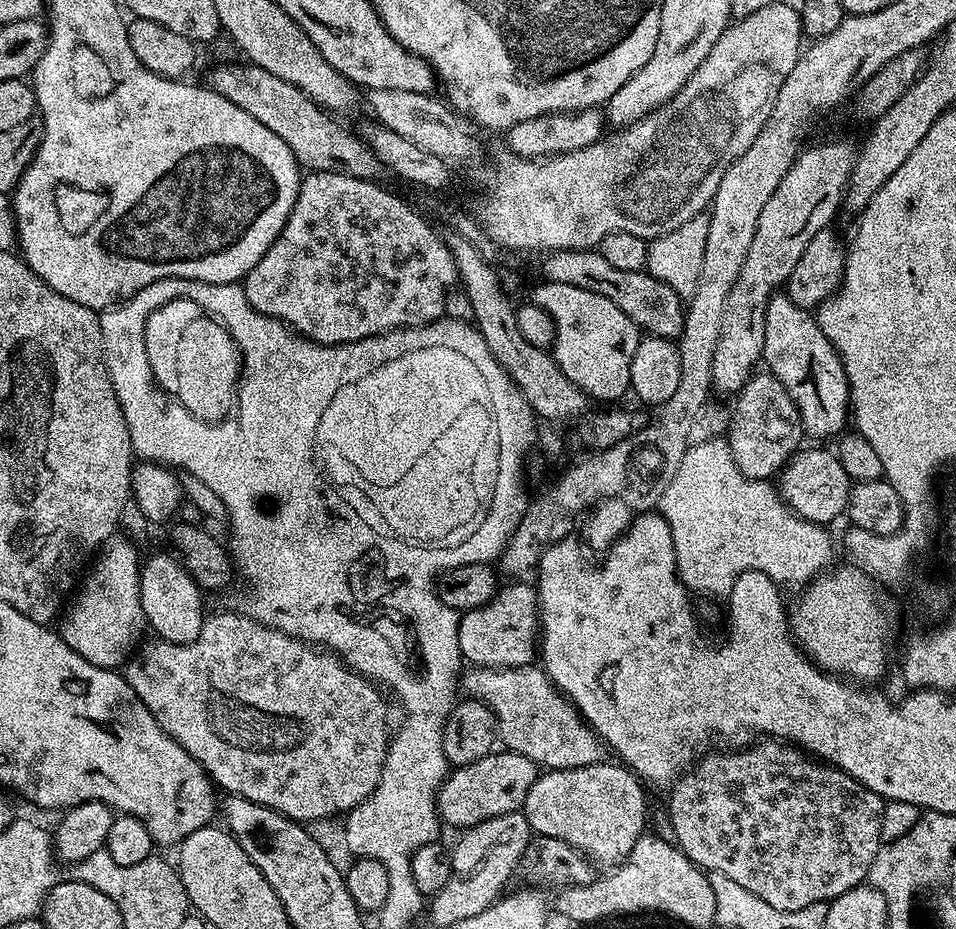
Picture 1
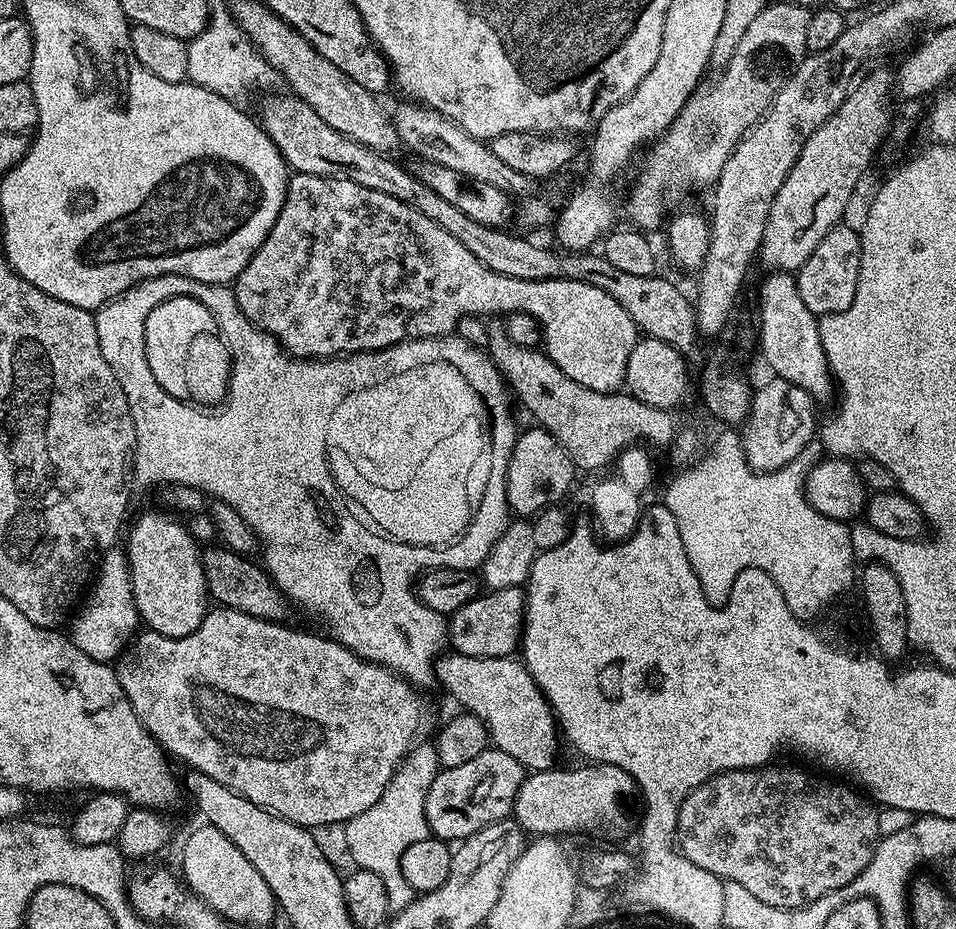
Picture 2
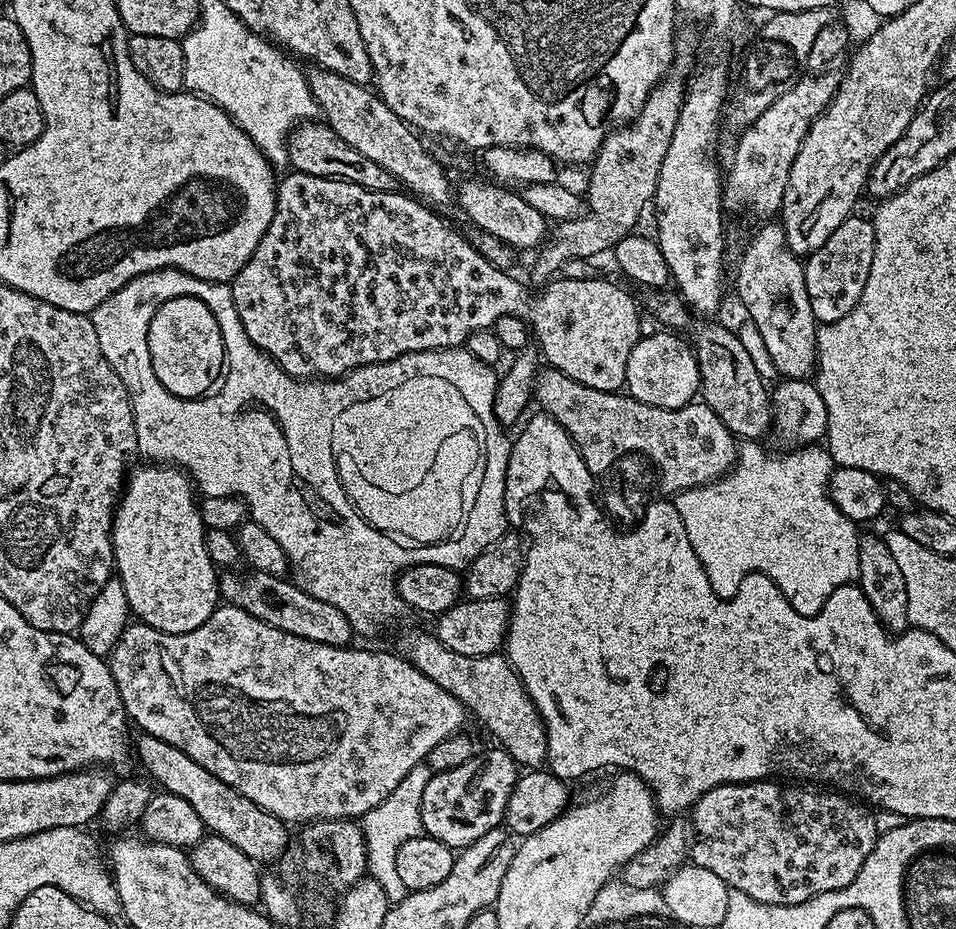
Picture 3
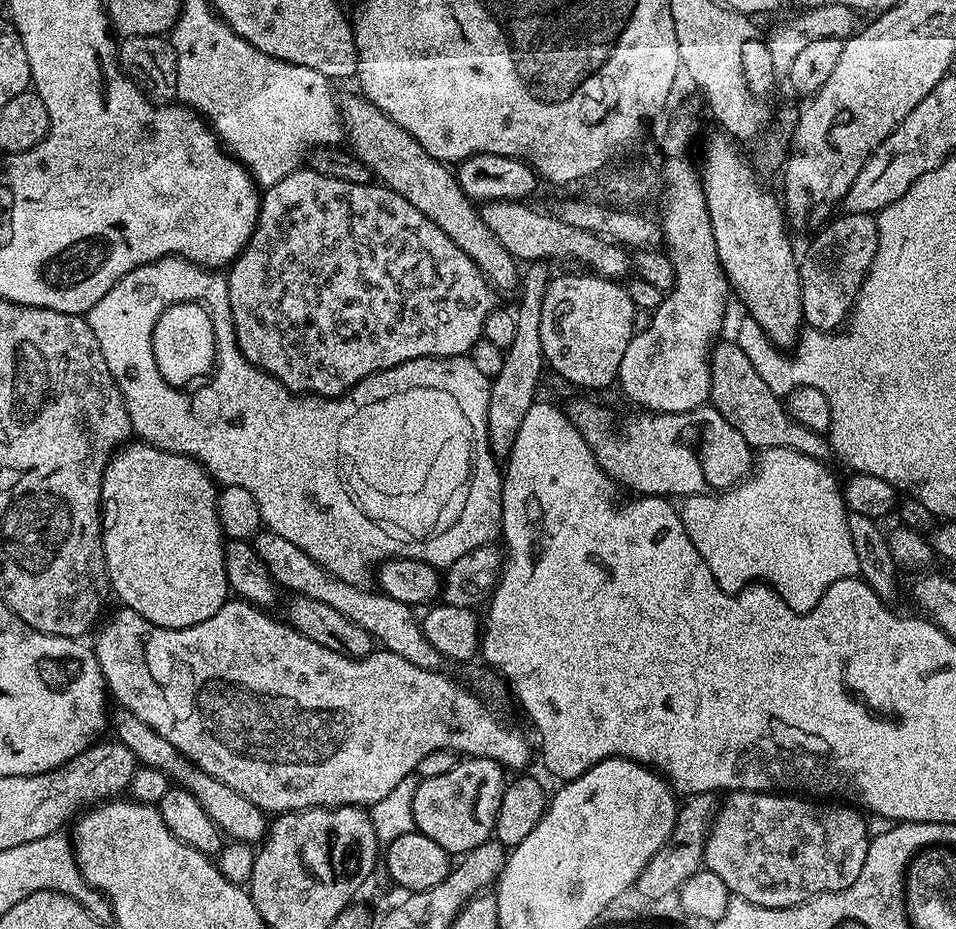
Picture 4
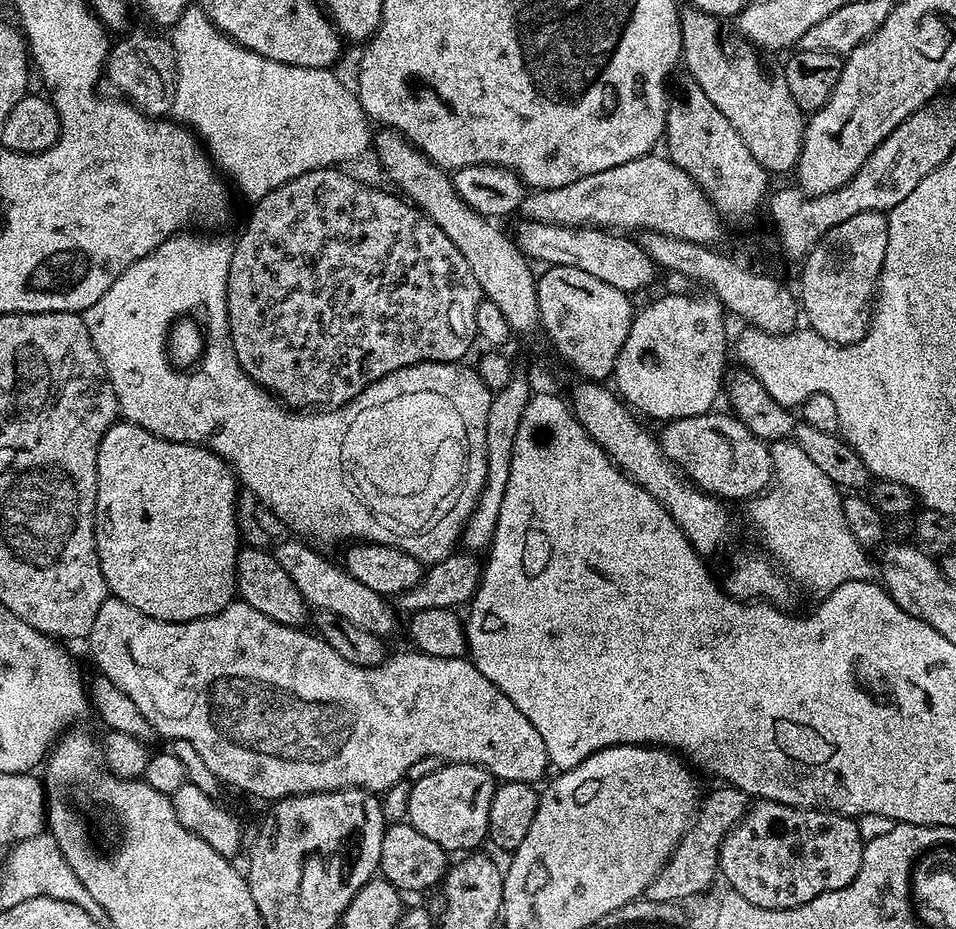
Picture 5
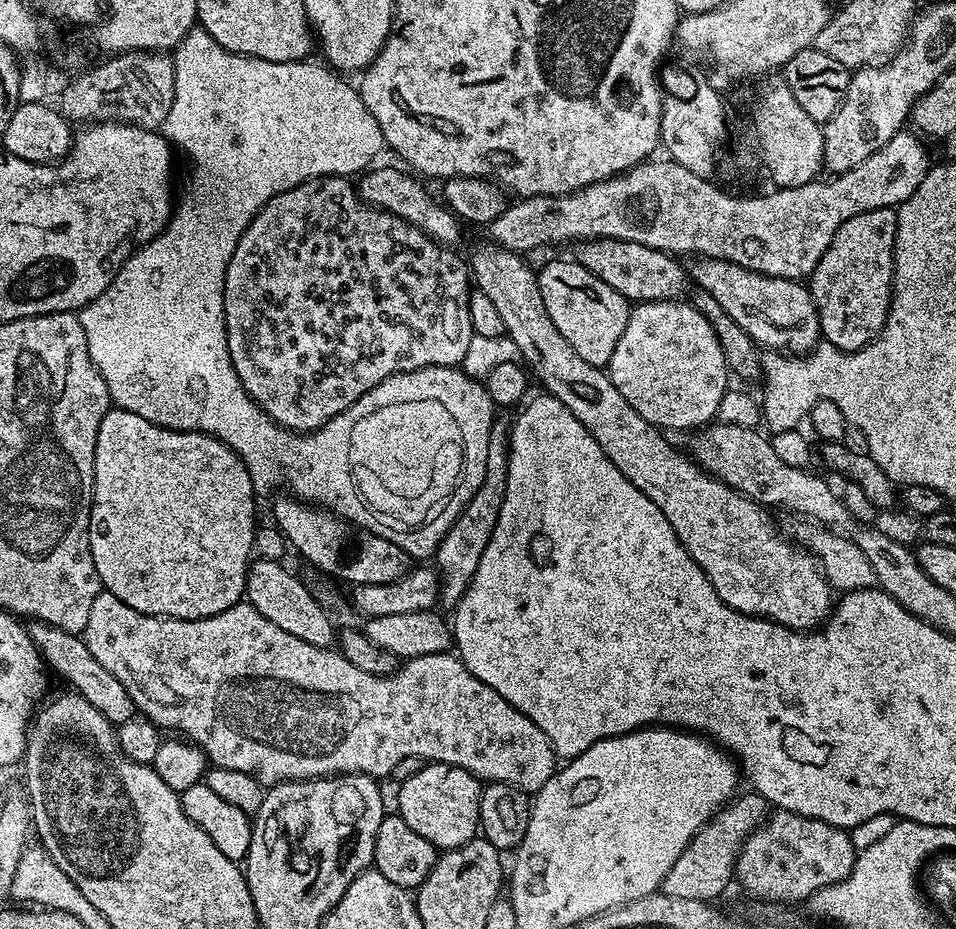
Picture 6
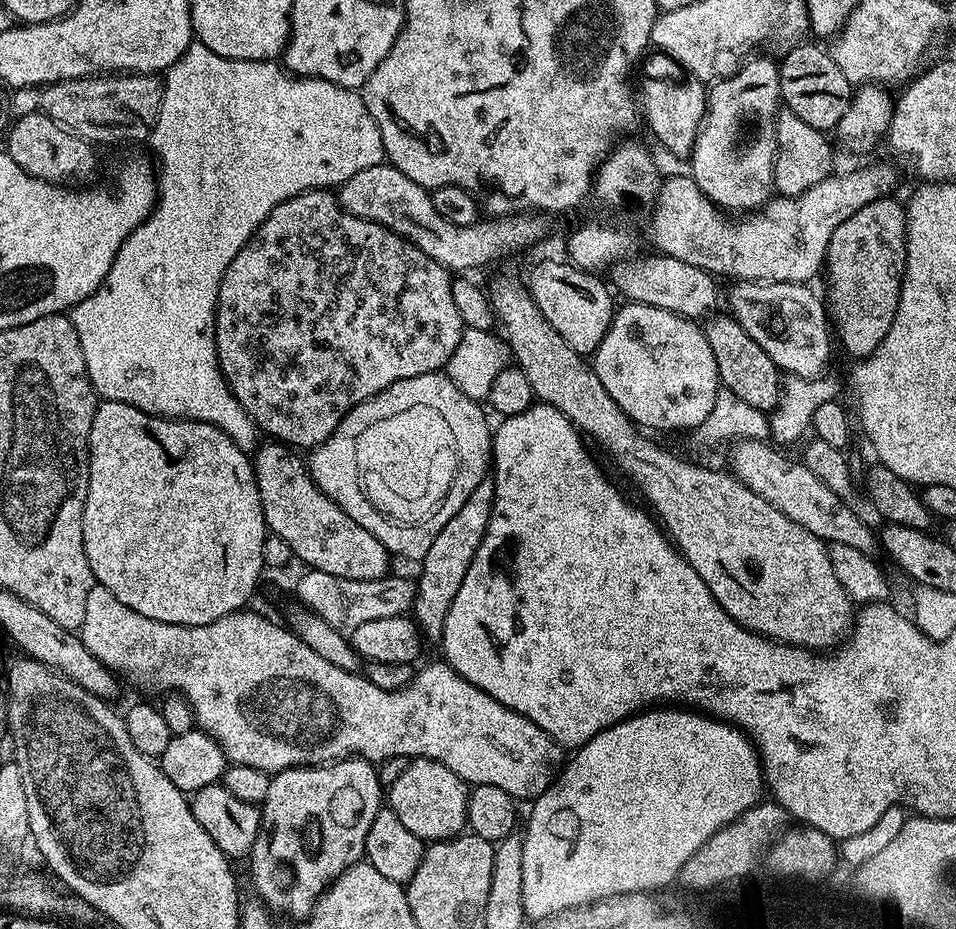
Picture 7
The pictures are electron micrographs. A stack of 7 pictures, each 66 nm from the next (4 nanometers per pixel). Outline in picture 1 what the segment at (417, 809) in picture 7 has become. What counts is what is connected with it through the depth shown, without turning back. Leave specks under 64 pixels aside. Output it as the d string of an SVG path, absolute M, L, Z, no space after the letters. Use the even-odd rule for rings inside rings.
M493 750L486 758L478 758L478 762L449 771L436 795L436 813L447 827L449 824L455 830L467 830L495 816L519 812L537 775L538 765L530 758L522 758L517 752Z

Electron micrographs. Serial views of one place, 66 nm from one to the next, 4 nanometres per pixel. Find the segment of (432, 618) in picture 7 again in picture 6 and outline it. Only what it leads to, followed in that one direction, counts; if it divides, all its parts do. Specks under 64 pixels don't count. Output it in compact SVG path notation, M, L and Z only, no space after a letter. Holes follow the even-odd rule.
M493 419L490 442L486 446L486 474L482 478L482 486L474 490L470 502L466 502L458 518L454 518L450 530L446 530L442 542L436 548L434 567L440 577L438 604L441 609L455 609L456 603L468 589L468 583L474 578L474 570L478 570L478 562L482 562L482 553L486 550L486 542L490 542L490 534L494 534L494 526L498 526L498 510L502 510L502 502L506 498L509 431L507 419Z

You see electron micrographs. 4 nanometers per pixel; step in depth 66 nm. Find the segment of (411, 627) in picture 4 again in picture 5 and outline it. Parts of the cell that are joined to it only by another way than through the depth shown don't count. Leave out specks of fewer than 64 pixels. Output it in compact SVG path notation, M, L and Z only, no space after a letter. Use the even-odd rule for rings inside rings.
M300 538L291 539L282 541L280 545L277 543L274 555L278 564L293 579L308 606L316 612L338 614L338 618L346 618L346 622L354 622L354 626L362 626L362 630L370 630L370 634L375 636L391 637L391 632L396 628L398 612L393 605L393 609L388 605L391 603L385 597L370 590L370 586L362 586L362 582L358 582L358 578L351 576L337 561L335 564L322 553L315 552L311 543Z

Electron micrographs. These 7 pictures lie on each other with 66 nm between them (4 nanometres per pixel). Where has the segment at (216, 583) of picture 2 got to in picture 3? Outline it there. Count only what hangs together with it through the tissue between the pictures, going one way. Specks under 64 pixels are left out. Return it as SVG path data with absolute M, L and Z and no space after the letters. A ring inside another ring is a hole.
M224 570L219 573L220 578L220 598L225 604L232 604L238 610L246 610L246 614L254 614L262 622L274 626L274 630L286 630L286 634L298 634L298 638L310 638L310 642L322 642L326 646L338 646L347 648L353 643L354 633L346 614L338 610L338 606L330 606L330 602L322 602L314 598L306 590L302 590L300 585L291 579L274 574L262 574L244 570L241 576L235 576L235 571Z

